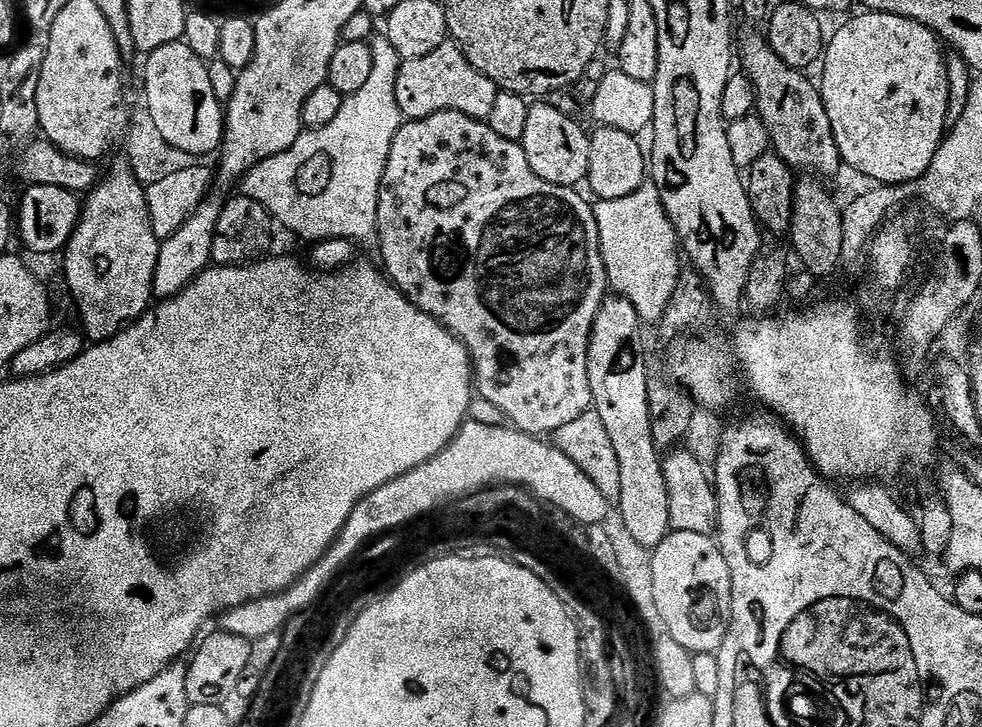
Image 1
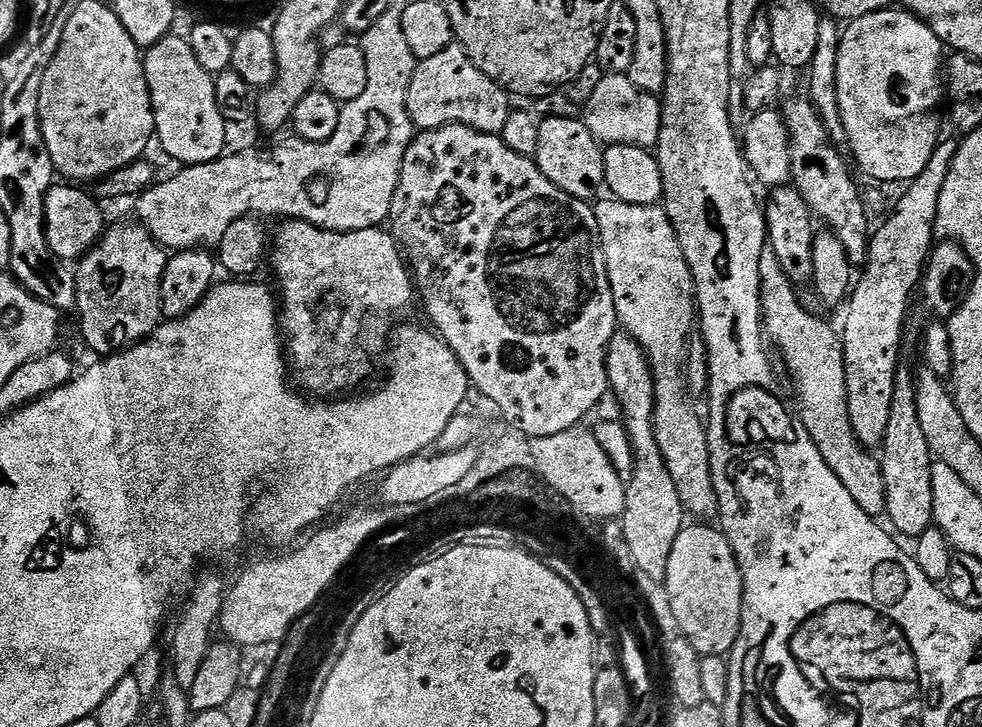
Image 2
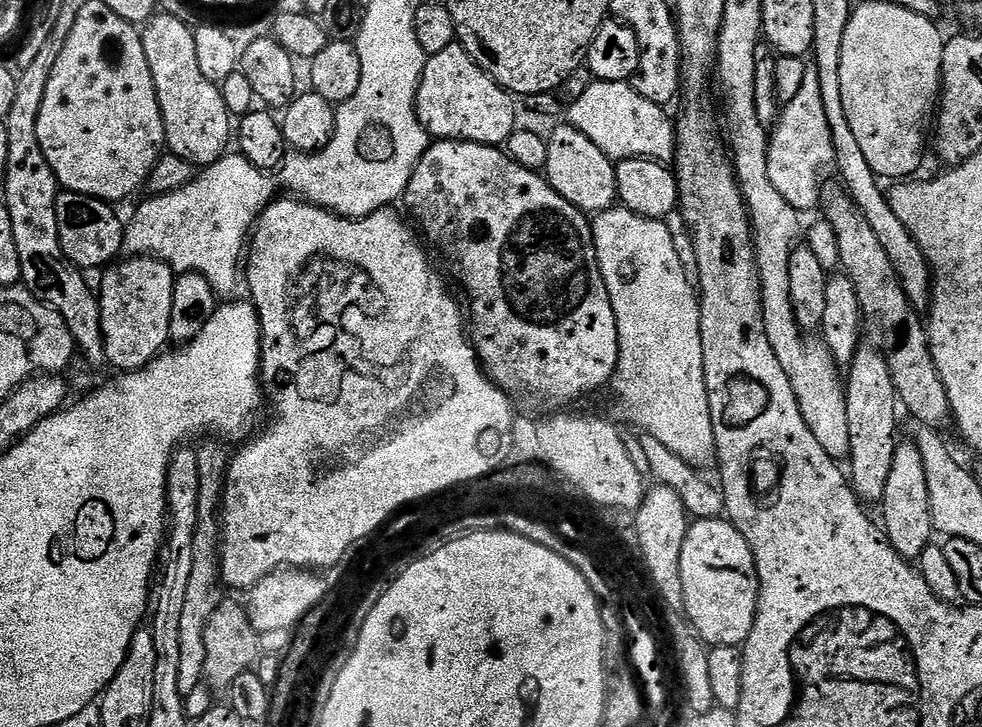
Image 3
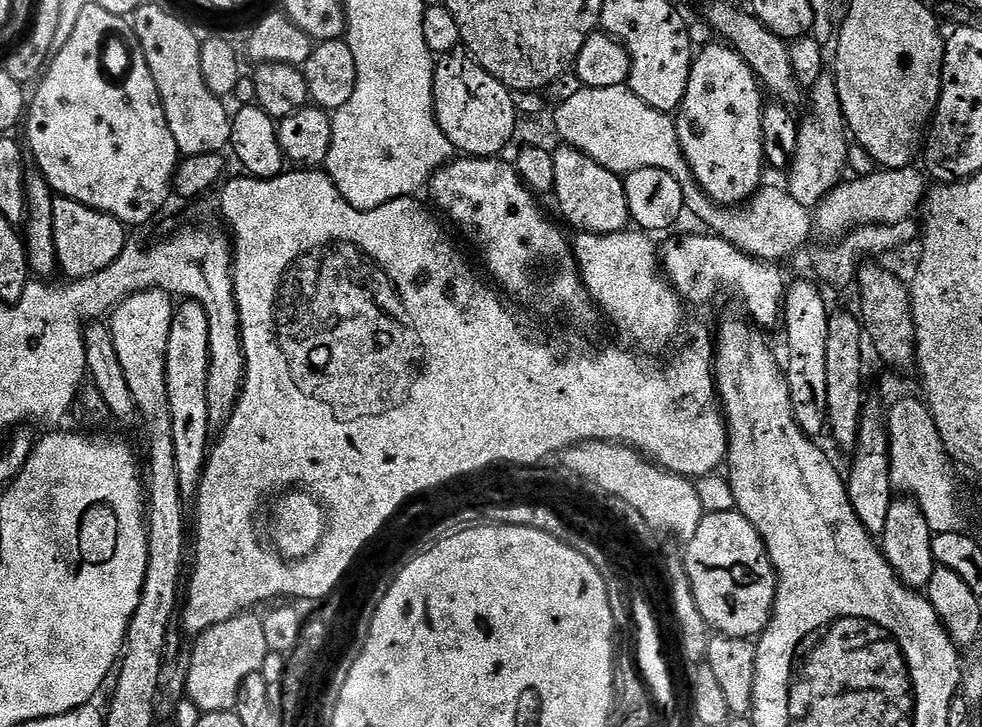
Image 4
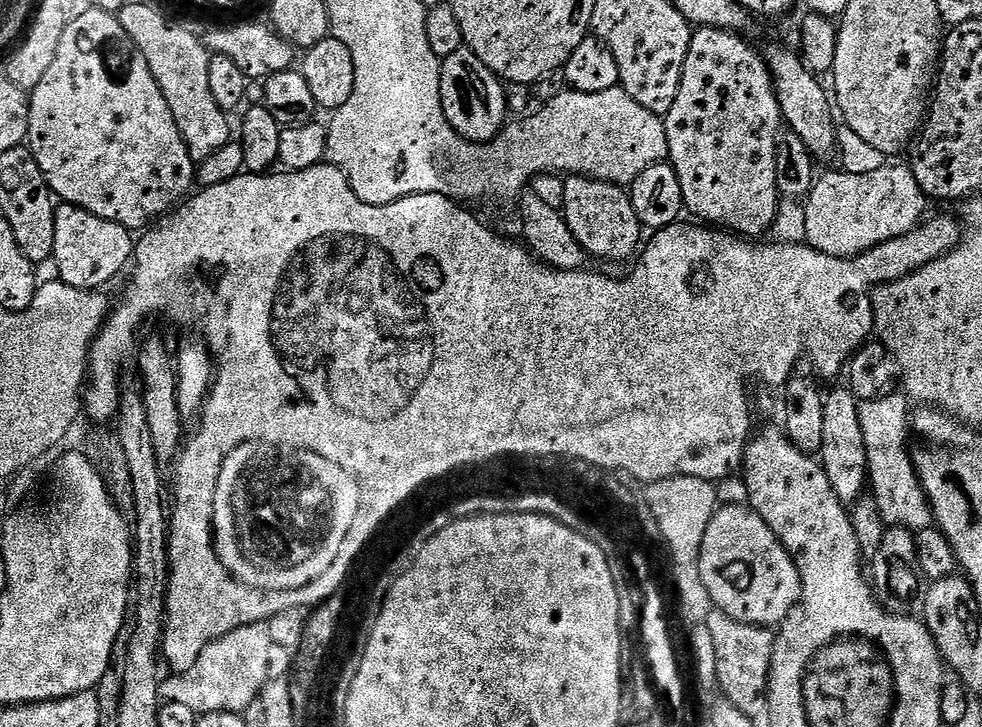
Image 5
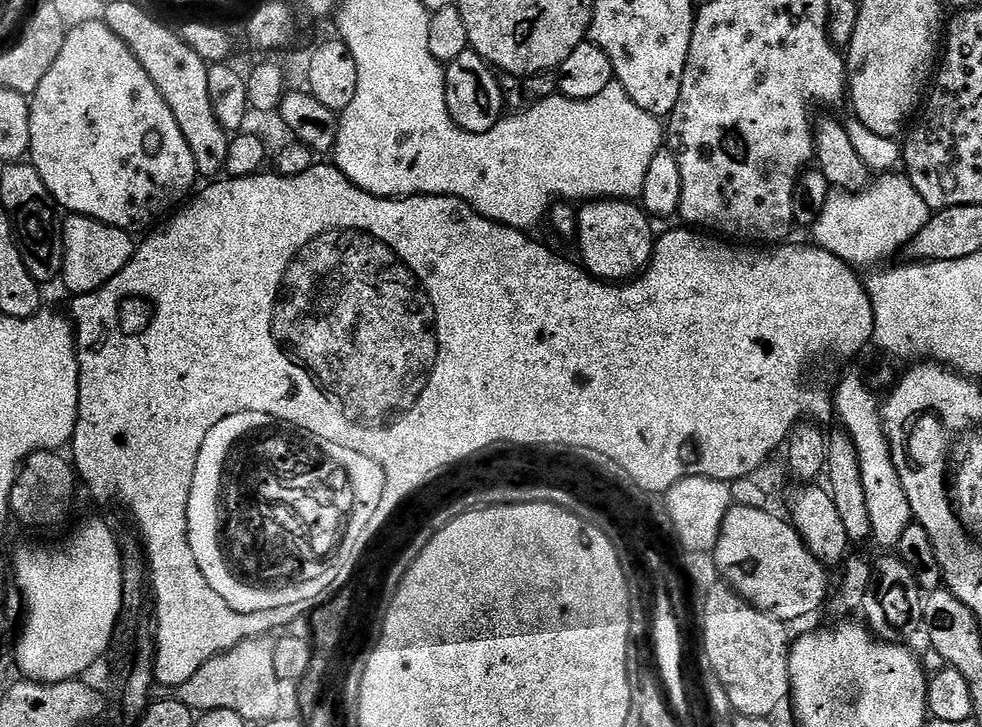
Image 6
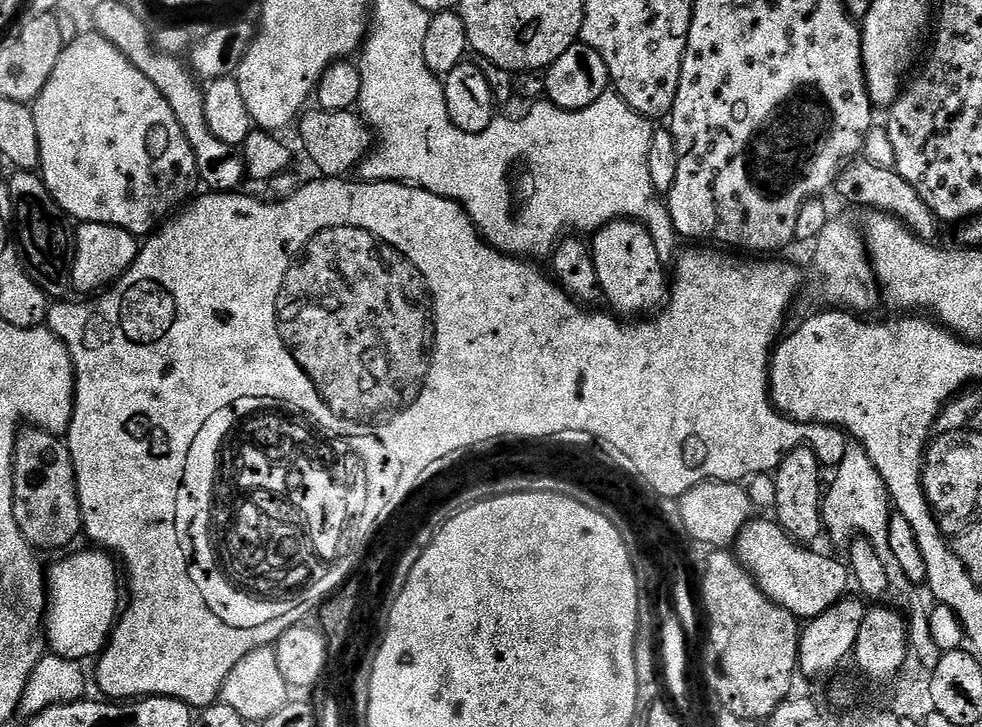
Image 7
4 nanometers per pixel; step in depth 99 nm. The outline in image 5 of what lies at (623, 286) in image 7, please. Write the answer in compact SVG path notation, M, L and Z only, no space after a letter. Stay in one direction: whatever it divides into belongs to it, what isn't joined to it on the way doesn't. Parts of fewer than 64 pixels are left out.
M568 176L563 190L565 197L560 210L570 232L589 257L624 260L639 251L644 227L634 211L631 193L625 187L587 176Z

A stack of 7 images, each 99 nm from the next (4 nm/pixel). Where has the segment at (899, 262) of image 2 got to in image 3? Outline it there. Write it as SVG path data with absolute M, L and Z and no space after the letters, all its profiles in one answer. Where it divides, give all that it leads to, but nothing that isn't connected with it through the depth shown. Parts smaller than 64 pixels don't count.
M861 346L854 354L851 364L846 368L844 393L846 394L846 415L850 422L850 454L846 461L850 469L850 483L861 502L868 506L879 505L886 494L886 481L890 479L890 466L894 462L894 450L898 443L898 437L896 437L898 397L894 390L894 378L890 378L890 366L886 366L886 358L876 347Z

